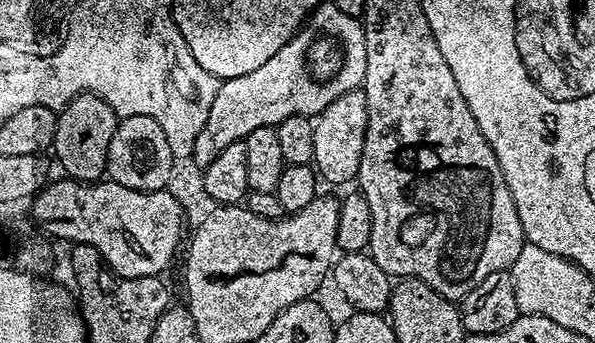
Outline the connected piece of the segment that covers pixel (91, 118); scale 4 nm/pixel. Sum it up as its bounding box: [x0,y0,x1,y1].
[51,93,118,183]

